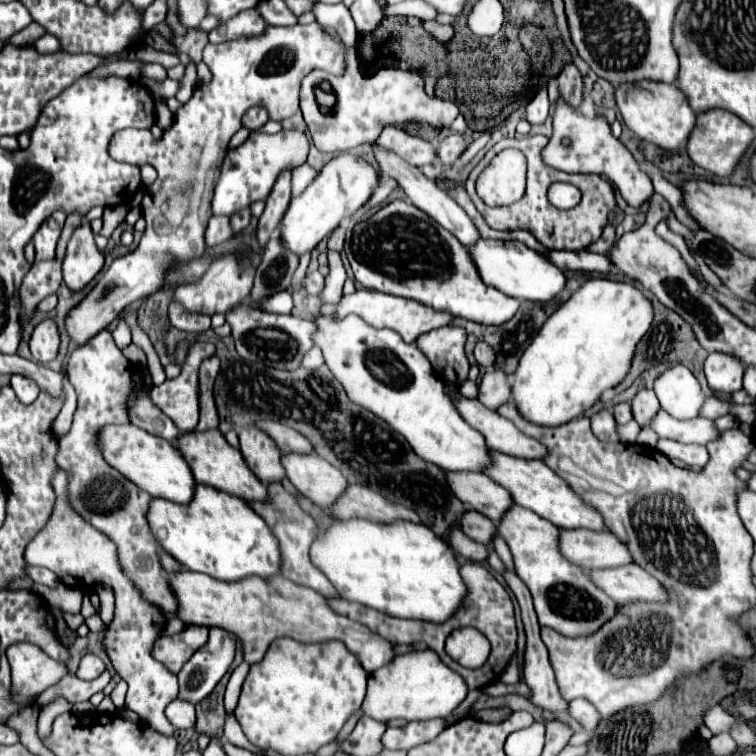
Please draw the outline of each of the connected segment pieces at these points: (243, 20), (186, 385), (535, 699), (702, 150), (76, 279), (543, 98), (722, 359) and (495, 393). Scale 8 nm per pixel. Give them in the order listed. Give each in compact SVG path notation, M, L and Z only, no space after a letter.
M249 9L245 13L239 13L237 17L233 17L233 21L227 21L225 25L217 25L209 33L209 41L225 43L225 41L233 41L239 37L257 37L265 29L267 29L265 23L261 21L261 17L257 17L257 9Z
M195 343L189 347L189 355L187 361L181 367L179 377L175 379L167 379L165 387L153 387L149 389L149 399L153 401L153 405L157 405L167 417L173 417L173 423L177 427L183 429L183 433L191 433L199 421L199 365L207 359L207 357L215 355L215 345L211 343Z
M507 571L505 573L505 581L507 585L511 587L511 591L515 593L517 597L517 603L521 607L521 619L523 619L523 625L525 625L525 633L527 633L527 647L525 647L525 683L529 685L529 689L533 691L533 697L531 697L531 703L551 711L555 715L557 721L563 721L567 723L575 733L581 731L581 725L567 713L567 703L565 699L561 697L559 693L559 687L557 687L557 681L555 681L555 673L553 673L553 667L551 667L551 661L549 661L549 653L547 653L547 647L545 643L541 641L539 637L539 623L537 623L537 615L535 615L535 609L533 609L533 601L531 601L531 593L529 589L523 585L523 581L517 577L517 573L511 573Z
M717 109L717 113L703 113L697 115L697 129L693 131L693 137L687 141L687 153L695 165L701 169L711 171L719 177L729 177L739 165L739 159L747 153L751 141L755 139L755 131L741 121L737 115Z
M83 221L73 231L63 259L63 279L67 287L73 291L83 289L101 271L103 263L105 263L105 257L95 247L91 225Z
M541 87L533 101L527 105L527 121L531 125L543 123L549 115L549 97L547 97L547 87Z
M709 353L709 357L705 359L705 377L711 391L733 393L743 389L743 373L745 369L741 361L733 361L733 357Z
M487 369L485 375L481 377L479 383L479 393L477 399L487 407L497 411L501 405L505 405L511 397L509 397L509 381L507 375L499 369Z

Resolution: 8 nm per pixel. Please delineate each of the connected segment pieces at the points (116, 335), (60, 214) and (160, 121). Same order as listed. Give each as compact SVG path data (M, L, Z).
M123 319L117 321L117 325L113 329L113 339L115 339L115 343L117 343L119 349L123 349L125 345L129 345L129 341L131 341L131 329L129 329L129 325Z
M55 211L51 213L43 225L39 227L39 231L33 235L33 243L35 243L35 261L47 261L55 257L55 245L57 239L61 235L63 223L65 223L65 211Z
M156 101L155 109L155 123L157 123L159 127L169 127L171 121L173 121L173 113L169 110L168 106L160 101Z

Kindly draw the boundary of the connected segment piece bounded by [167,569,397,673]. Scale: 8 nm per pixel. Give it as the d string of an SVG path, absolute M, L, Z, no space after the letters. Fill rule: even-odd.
M183 569L181 573L167 575L167 579L177 593L179 619L191 625L221 627L233 637L237 635L243 647L243 661L249 665L261 661L267 647L277 637L293 637L303 643L325 643L339 639L359 659L367 673L375 673L377 669L393 663L397 657L395 643L373 633L369 627L335 613L321 593L297 585L285 577L275 577L269 581L269 585L265 585L265 581L259 577L247 577L245 581L221 585L221 581L213 581L209 577L201 577L201 573L189 573Z

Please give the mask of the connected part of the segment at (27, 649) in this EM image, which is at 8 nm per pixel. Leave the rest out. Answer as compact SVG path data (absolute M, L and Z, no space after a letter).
M29 643L11 645L7 649L7 659L11 663L11 677L13 677L13 693L17 693L17 701L35 701L41 691L55 685L65 673L65 665L57 665L55 661L49 661L41 649Z

